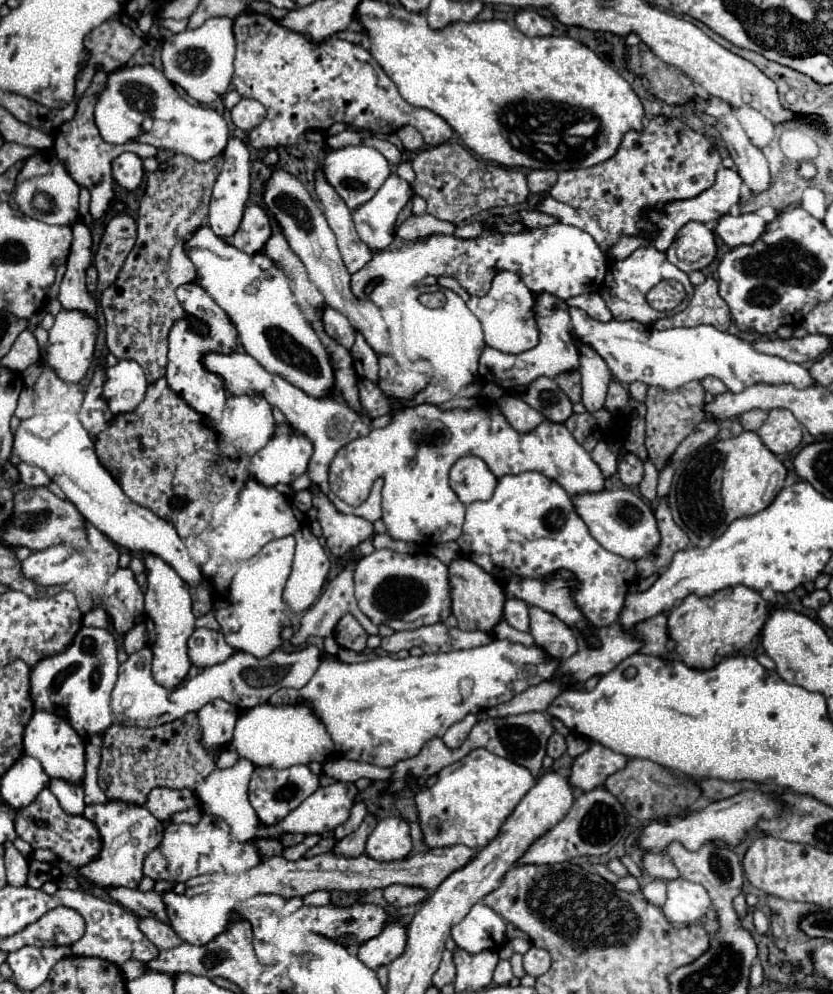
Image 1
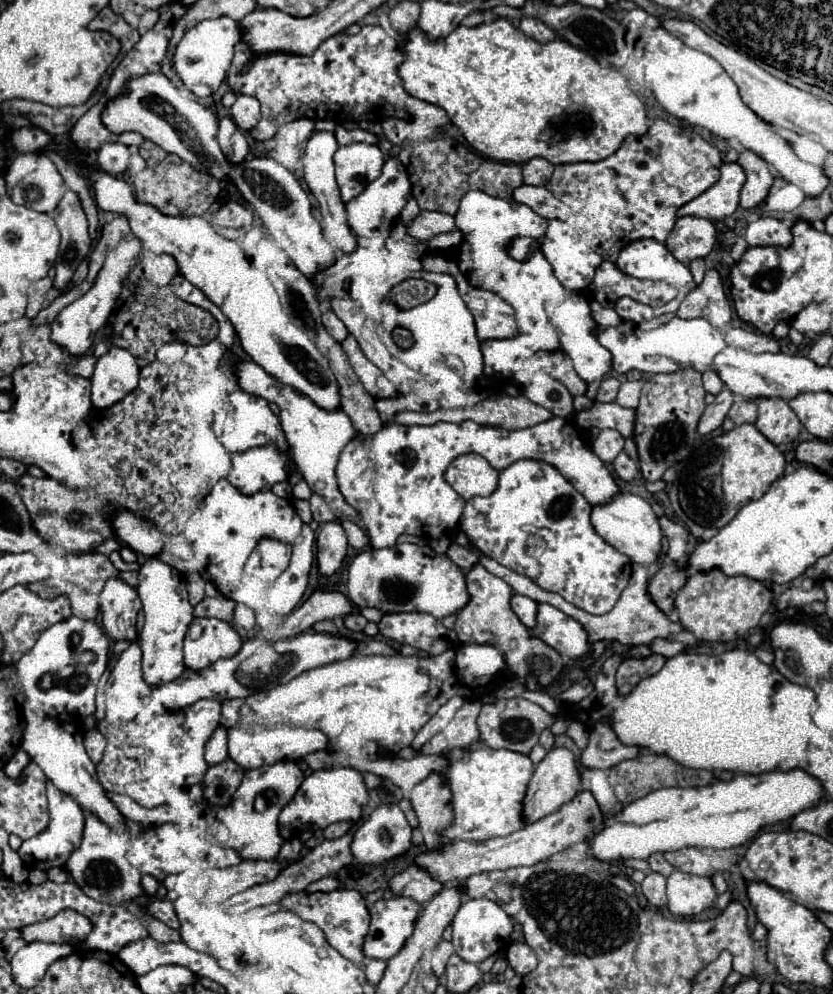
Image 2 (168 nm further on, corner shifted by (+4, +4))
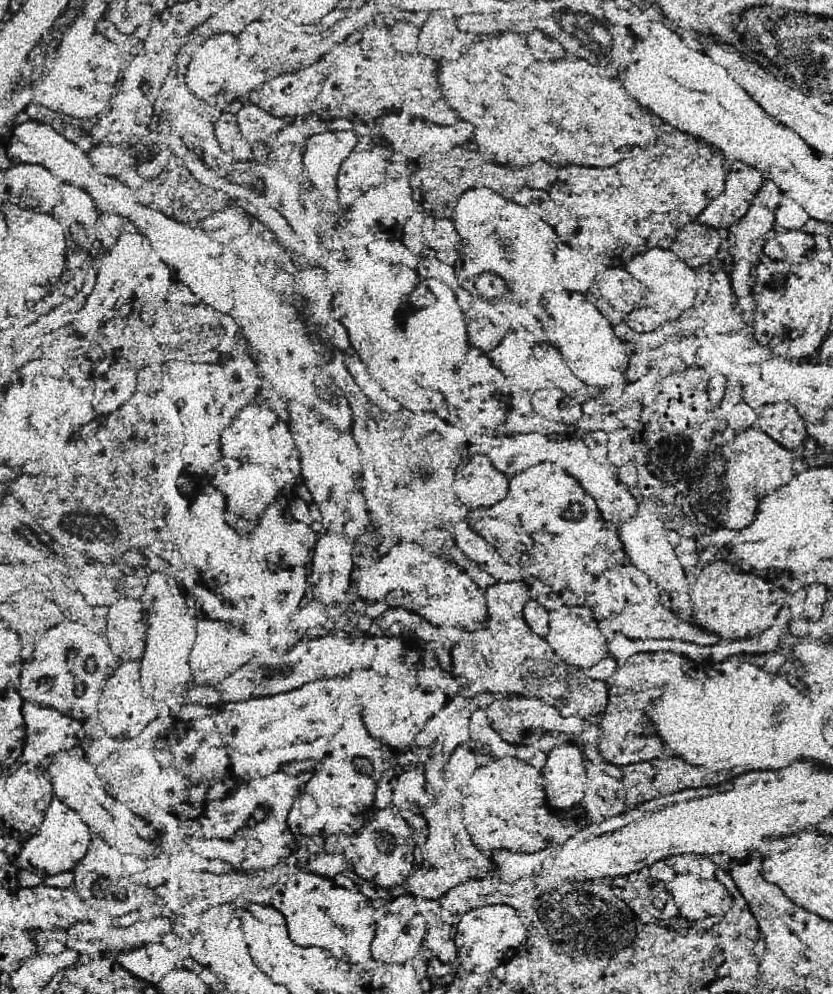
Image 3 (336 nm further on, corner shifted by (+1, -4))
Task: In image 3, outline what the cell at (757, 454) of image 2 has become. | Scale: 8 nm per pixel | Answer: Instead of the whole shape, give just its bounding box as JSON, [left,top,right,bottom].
[724,428,790,530]

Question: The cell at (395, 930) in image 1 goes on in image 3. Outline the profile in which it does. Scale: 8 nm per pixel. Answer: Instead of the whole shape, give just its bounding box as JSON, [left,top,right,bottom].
[372,896,458,978]

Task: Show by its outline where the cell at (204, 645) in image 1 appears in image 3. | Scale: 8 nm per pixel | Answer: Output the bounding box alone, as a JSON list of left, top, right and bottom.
[190,620,256,686]

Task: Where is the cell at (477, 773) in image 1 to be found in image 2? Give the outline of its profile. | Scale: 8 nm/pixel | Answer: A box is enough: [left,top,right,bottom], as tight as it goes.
[443,748,533,840]

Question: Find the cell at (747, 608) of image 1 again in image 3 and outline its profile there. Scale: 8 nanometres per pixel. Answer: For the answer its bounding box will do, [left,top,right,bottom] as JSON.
[694,560,782,640]

